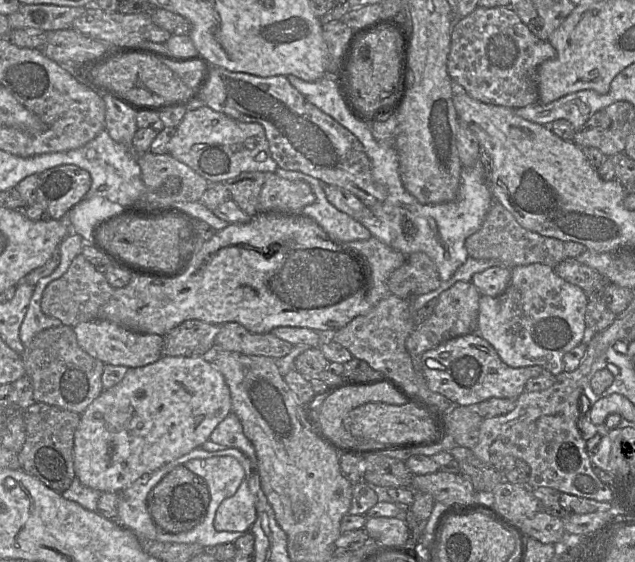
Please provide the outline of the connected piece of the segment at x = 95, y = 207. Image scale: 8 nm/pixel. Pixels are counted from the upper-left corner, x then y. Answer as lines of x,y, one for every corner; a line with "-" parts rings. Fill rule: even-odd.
103,196
84,198
68,213
67,221
75,233
81,235
86,244
90,244
91,232
95,223
105,217
115,214
123,206
114,203

